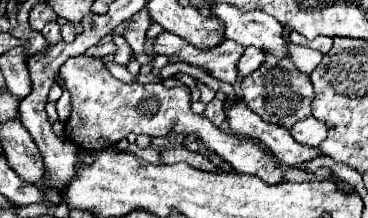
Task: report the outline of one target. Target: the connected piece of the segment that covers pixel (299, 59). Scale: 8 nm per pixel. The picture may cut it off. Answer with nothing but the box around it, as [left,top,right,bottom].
[284,27,322,73]

